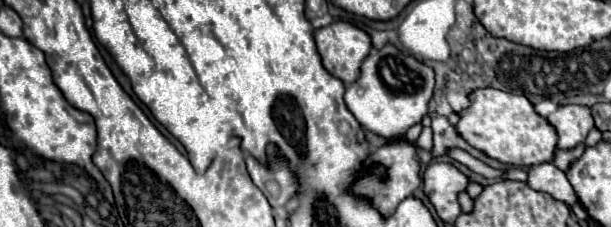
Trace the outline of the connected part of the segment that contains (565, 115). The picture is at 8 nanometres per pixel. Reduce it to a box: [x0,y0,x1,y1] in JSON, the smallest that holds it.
[548,104,594,150]

